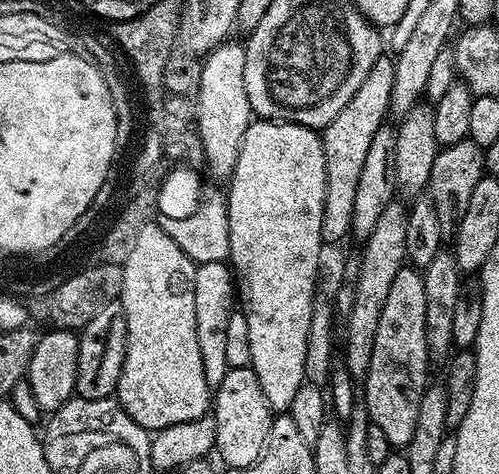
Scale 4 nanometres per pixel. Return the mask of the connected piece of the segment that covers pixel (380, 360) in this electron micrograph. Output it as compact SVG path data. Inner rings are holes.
M411 266L398 270L394 282L390 286L390 295L382 305L382 318L378 318L378 334L374 334L374 350L370 354L370 366L364 375L362 402L368 411L371 424L378 426L382 434L386 434L386 442L393 449L407 449L410 437L414 434L414 426L418 419L418 406L422 403L422 394L430 383L428 377L430 357L426 346L426 286L423 275Z

